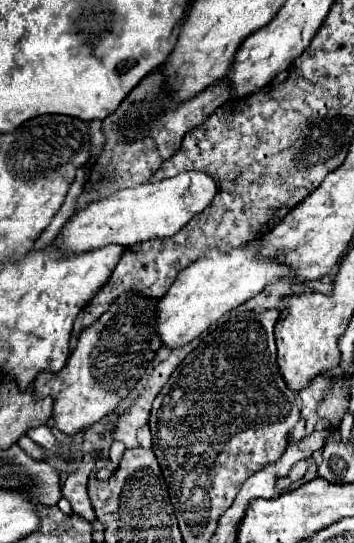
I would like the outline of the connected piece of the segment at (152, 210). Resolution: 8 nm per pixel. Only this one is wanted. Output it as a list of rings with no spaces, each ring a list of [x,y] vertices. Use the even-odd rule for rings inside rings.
[[[190,170],[162,182],[148,182],[144,186],[124,188],[108,198],[90,202],[84,210],[72,216],[60,230],[60,246],[68,252],[88,252],[106,244],[132,246],[144,240],[174,236],[192,216],[202,212],[218,194],[212,176]]]

